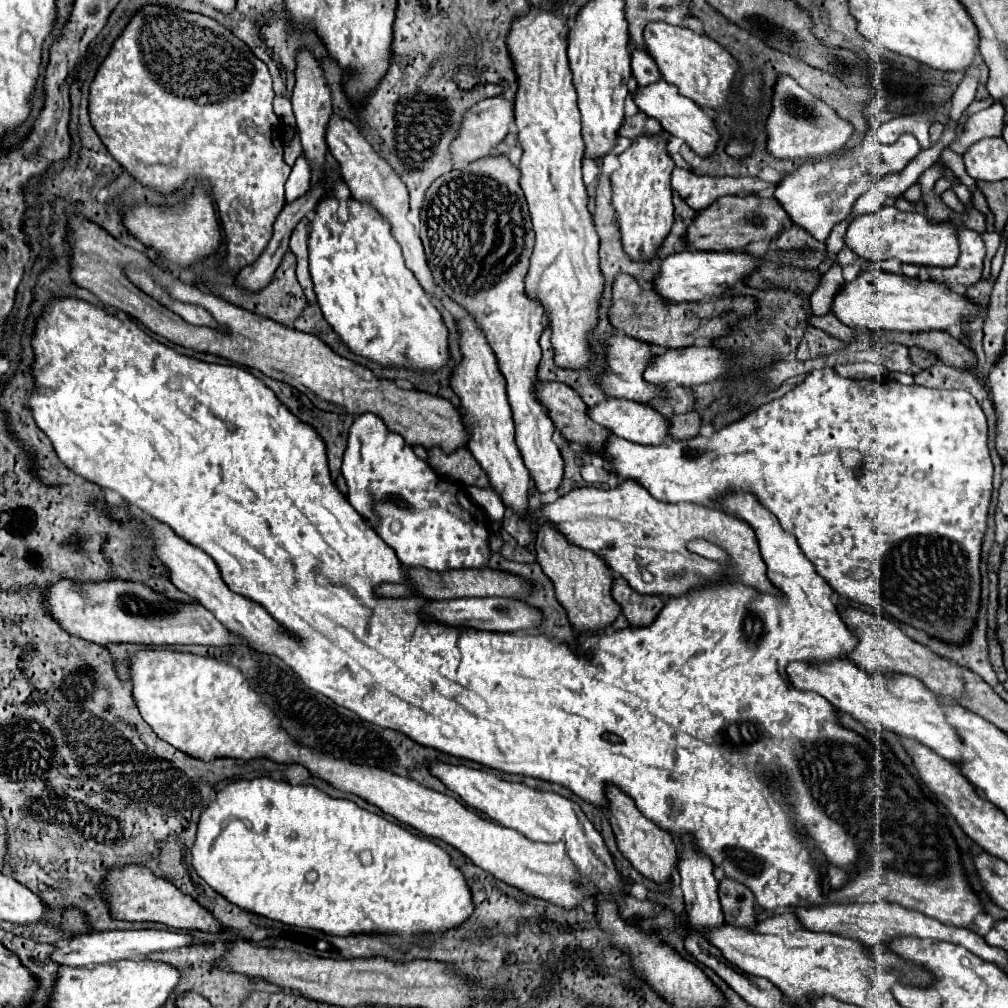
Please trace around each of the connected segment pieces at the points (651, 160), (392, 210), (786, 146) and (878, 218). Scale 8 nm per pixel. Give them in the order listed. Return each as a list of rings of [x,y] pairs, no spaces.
[[[660,132],[654,136],[638,136],[632,142],[632,146],[618,156],[620,168],[610,176],[612,206],[618,212],[624,252],[632,260],[650,262],[674,222],[674,204],[670,186],[674,160],[666,150],[668,138],[670,138],[668,132]]]
[[[332,114],[330,122],[326,126],[326,144],[328,144],[330,154],[338,160],[338,164],[342,168],[342,178],[348,184],[352,196],[356,200],[370,202],[376,210],[380,210],[380,214],[392,224],[392,234],[394,234],[396,242],[402,248],[402,254],[406,258],[406,266],[414,272],[420,286],[430,296],[438,296],[434,280],[432,280],[432,272],[426,264],[422,240],[420,240],[414,224],[408,220],[408,190],[406,190],[406,184],[400,180],[400,176],[396,176],[394,168],[388,166],[386,160],[378,156],[378,152],[368,144],[368,140],[360,134],[360,130],[350,120],[344,120],[344,118],[338,118],[336,114]]]
[[[782,76],[774,86],[772,112],[766,122],[768,130],[768,152],[776,158],[790,160],[808,160],[808,158],[824,158],[836,152],[842,152],[846,140],[852,136],[852,126],[838,118],[830,106],[816,100],[804,88],[796,84],[790,76]]]
[[[884,206],[874,214],[854,216],[846,228],[844,244],[856,256],[878,262],[878,264],[890,258],[896,258],[902,264],[948,268],[956,264],[958,254],[960,254],[960,246],[956,240],[956,226],[952,222],[932,224],[924,214],[900,212],[894,206]]]

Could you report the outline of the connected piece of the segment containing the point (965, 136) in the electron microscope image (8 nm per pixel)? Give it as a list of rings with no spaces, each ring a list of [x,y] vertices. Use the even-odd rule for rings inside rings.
[[[994,102],[990,108],[972,114],[966,124],[962,134],[950,144],[950,148],[956,154],[964,154],[972,144],[976,144],[982,138],[994,138],[994,136],[1002,136],[1002,114],[1004,114],[1004,106],[1000,102]]]

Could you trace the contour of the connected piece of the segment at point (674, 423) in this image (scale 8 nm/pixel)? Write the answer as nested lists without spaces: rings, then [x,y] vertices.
[[[684,412],[684,414],[674,414],[672,418],[668,418],[670,428],[668,428],[668,436],[674,440],[686,440],[686,438],[694,438],[700,432],[700,416],[698,412]]]

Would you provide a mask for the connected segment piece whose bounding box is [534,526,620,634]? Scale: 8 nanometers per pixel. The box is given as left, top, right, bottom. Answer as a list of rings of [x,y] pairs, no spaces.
[[[552,526],[538,528],[538,538],[534,548],[536,548],[536,560],[542,572],[554,584],[556,600],[566,610],[570,626],[578,634],[598,632],[598,628],[606,628],[618,618],[620,606],[614,602],[610,594],[610,586],[612,586],[610,568],[604,564],[604,560],[600,560],[600,556],[596,556],[594,552],[584,552],[568,544],[568,540],[564,540],[564,536],[560,536]]]

